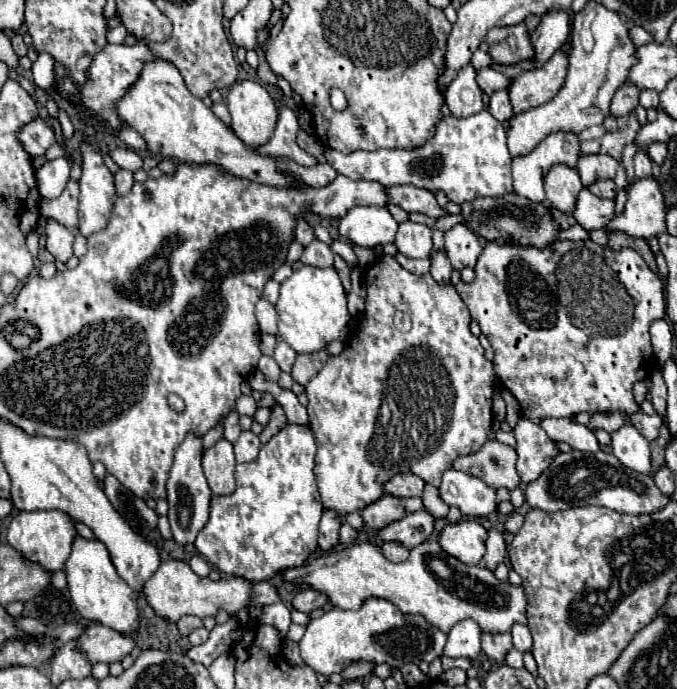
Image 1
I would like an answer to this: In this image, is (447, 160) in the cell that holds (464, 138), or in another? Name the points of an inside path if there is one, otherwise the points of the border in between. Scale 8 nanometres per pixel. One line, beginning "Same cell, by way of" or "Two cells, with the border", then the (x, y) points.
Same cell, by way of (471, 148)

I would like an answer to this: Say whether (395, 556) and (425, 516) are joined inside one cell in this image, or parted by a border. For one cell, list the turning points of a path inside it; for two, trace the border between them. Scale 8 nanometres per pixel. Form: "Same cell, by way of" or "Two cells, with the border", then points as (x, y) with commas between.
Two cells, with the border (381, 546), (384, 542), (387, 541), (398, 541), (399, 543), (402, 543), (404, 546), (406, 546), (406, 548), (409, 549)

